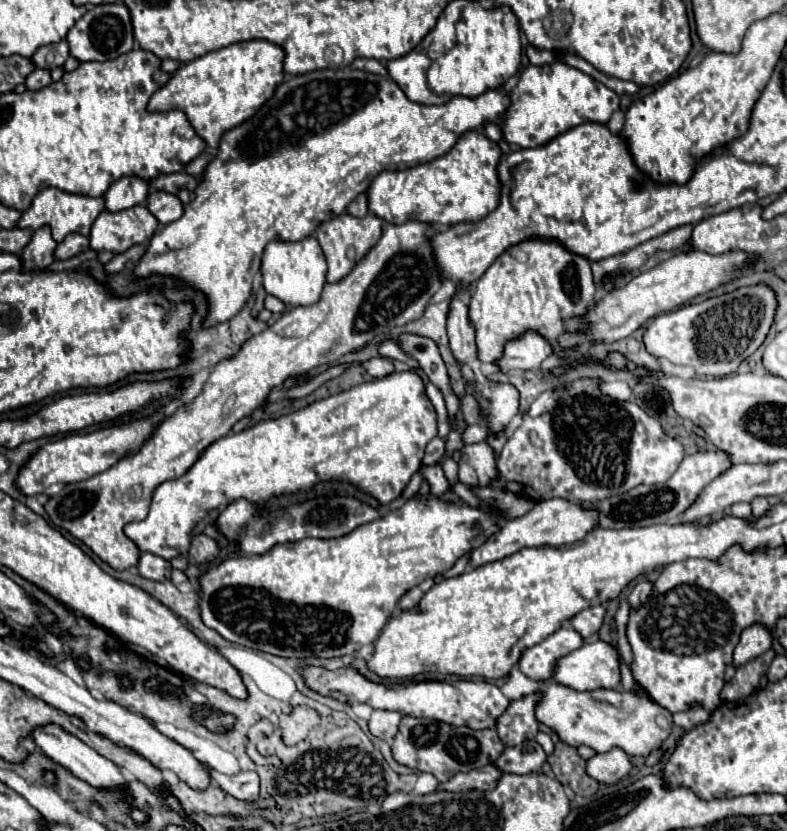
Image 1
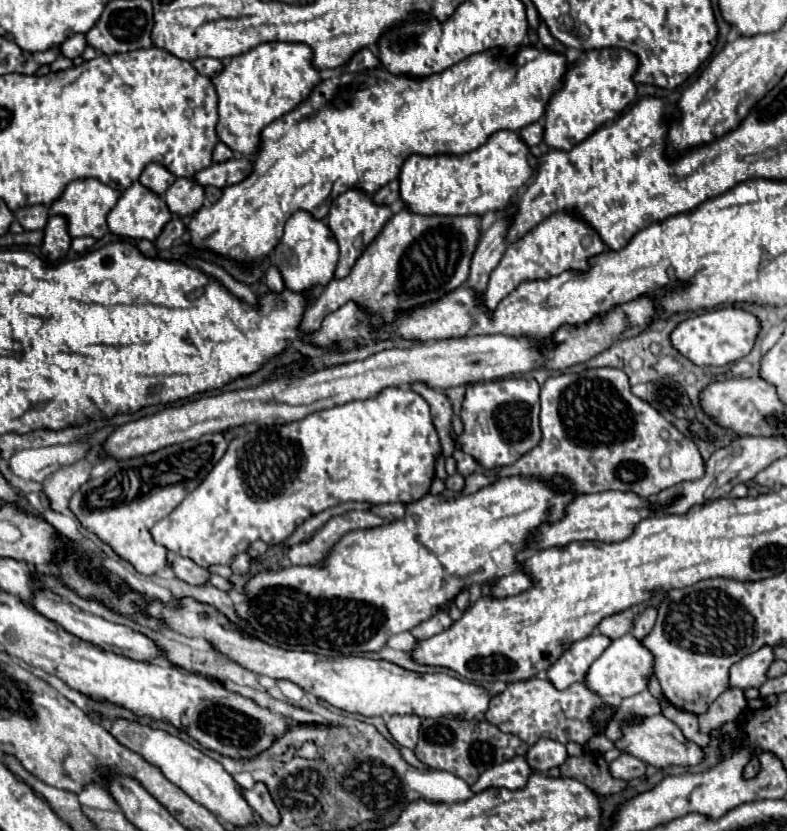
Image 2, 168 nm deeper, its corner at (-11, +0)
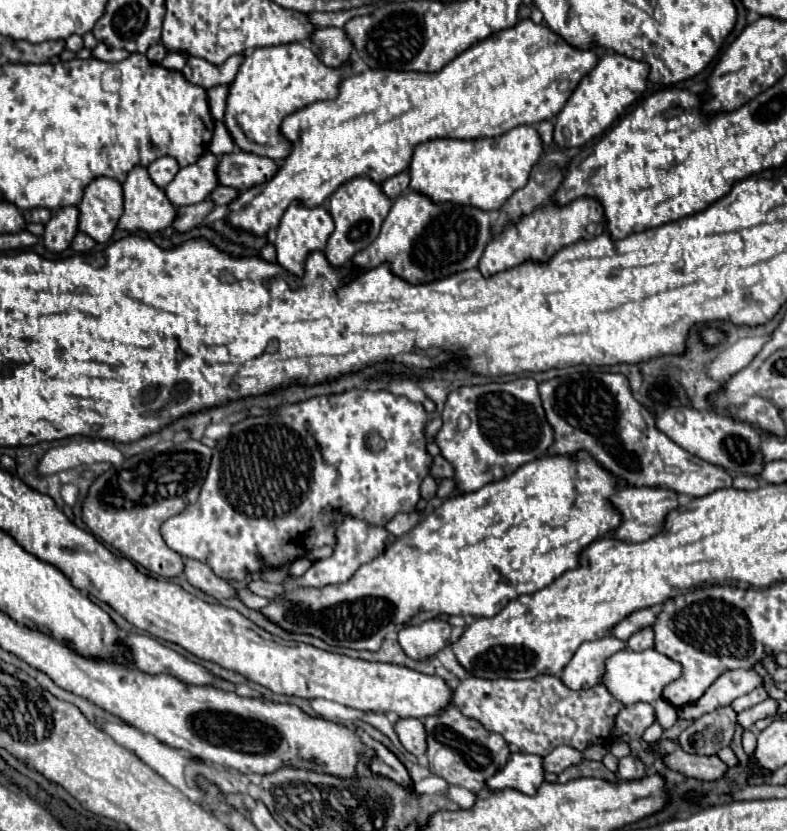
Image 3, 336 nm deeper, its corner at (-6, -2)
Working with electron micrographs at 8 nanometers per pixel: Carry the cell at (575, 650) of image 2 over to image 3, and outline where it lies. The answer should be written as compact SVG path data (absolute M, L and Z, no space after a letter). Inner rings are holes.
M613 634L585 642L561 672L563 684L571 690L587 690L597 686L605 674L607 658L619 650L627 650L627 644Z

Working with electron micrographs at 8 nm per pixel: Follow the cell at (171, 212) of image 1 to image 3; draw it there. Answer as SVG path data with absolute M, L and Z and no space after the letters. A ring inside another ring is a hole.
M207 150L203 156L199 156L197 164L183 166L177 172L177 176L165 188L165 194L175 206L189 206L203 202L217 186L217 156Z

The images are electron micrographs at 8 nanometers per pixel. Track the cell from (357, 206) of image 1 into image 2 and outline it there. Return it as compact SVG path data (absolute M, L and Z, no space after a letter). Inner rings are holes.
M398 180L388 182L386 186L382 186L374 196L372 196L374 204L378 206L392 206L394 202L400 200L400 192L398 192Z

